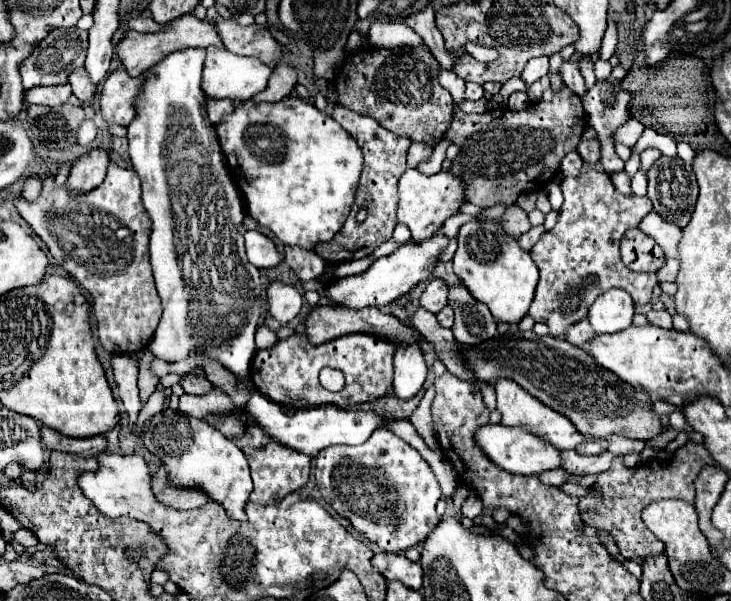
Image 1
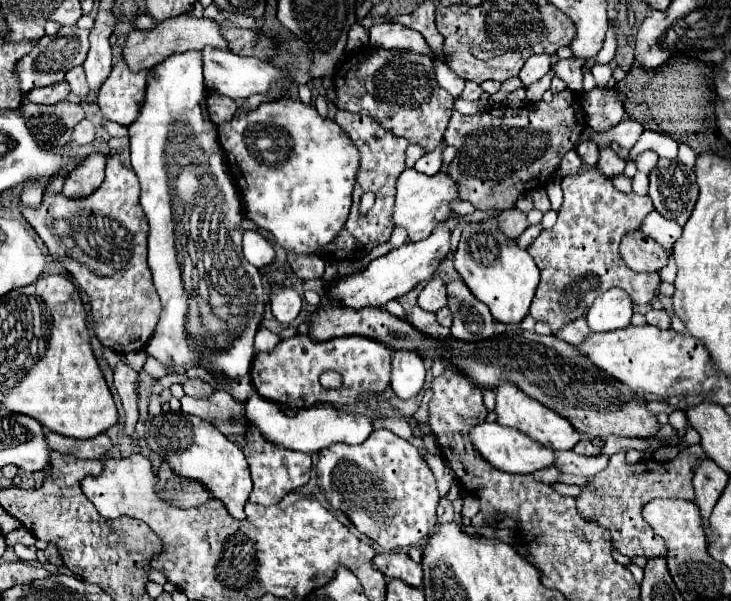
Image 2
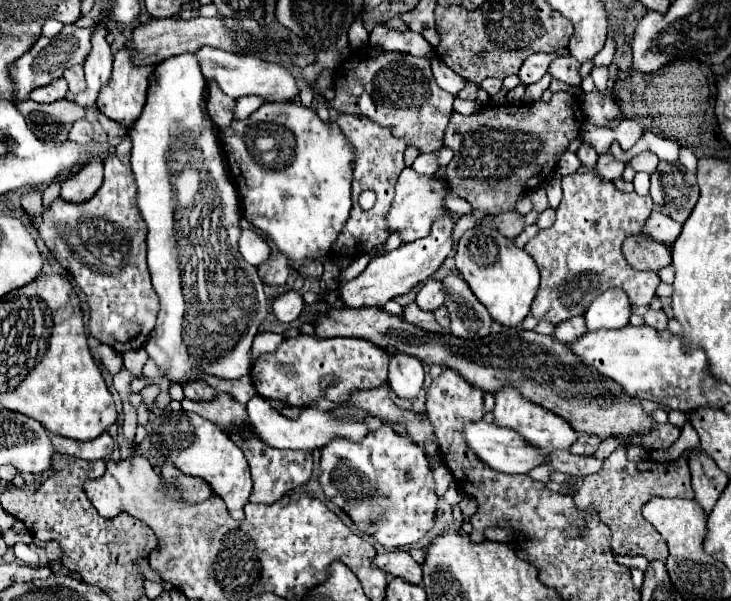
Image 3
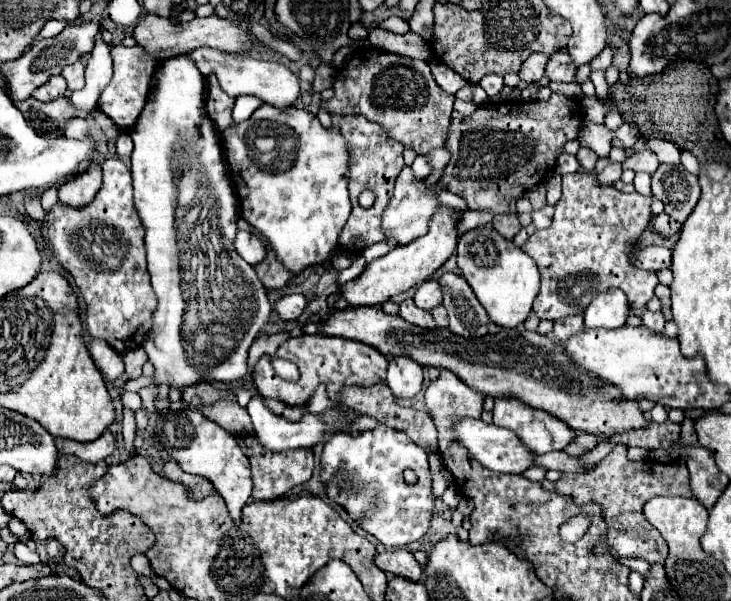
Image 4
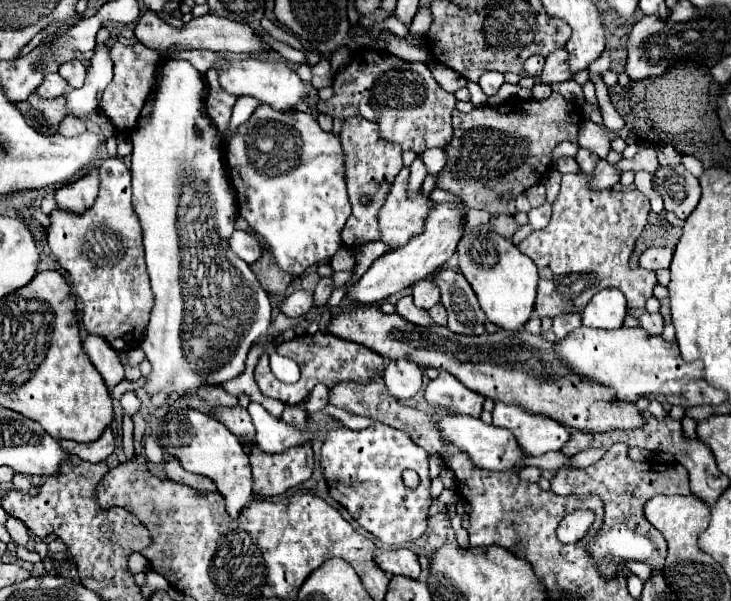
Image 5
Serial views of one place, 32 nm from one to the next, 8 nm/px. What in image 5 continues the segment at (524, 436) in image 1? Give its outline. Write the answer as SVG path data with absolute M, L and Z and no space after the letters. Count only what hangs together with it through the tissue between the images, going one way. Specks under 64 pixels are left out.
M430 414L434 428L444 432L444 440L448 444L454 444L460 448L460 452L466 452L468 458L484 470L518 470L520 462L524 460L524 454L520 448L516 448L516 440L512 440L512 434L508 430L496 428L492 424L484 424L480 418L474 416L460 416L460 414L444 414L442 420L436 420L436 414Z

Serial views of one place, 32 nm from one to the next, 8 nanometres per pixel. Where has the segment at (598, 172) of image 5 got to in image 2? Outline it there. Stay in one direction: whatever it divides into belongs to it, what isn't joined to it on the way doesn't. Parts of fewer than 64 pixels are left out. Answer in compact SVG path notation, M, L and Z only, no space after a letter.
M604 148L604 150L600 150L600 160L598 160L596 168L598 168L600 174L604 174L606 178L616 178L616 176L622 174L624 164L626 164L626 162L624 162L622 158L618 158L618 156L612 152L612 148Z

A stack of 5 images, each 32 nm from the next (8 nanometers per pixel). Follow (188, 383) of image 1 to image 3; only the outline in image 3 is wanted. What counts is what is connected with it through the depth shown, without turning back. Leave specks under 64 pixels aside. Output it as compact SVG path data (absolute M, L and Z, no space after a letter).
M196 380L196 382L190 382L184 386L184 398L188 400L194 400L194 402L210 402L218 396L218 392L208 386L204 380Z

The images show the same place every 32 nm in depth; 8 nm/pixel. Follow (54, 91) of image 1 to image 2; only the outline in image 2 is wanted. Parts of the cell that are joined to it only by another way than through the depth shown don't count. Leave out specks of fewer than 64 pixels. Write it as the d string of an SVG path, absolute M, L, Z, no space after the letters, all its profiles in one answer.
M56 82L56 84L50 84L50 86L44 86L44 88L34 88L32 92L28 92L28 98L30 102L36 102L36 104L56 104L60 100L66 100L70 88L68 88L68 82Z

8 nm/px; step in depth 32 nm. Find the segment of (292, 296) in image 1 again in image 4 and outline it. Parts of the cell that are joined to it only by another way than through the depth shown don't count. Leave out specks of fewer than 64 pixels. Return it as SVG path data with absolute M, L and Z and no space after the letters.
M294 292L290 296L284 296L278 304L276 304L276 312L280 318L284 320L296 320L304 310L308 308L308 298L302 292Z

